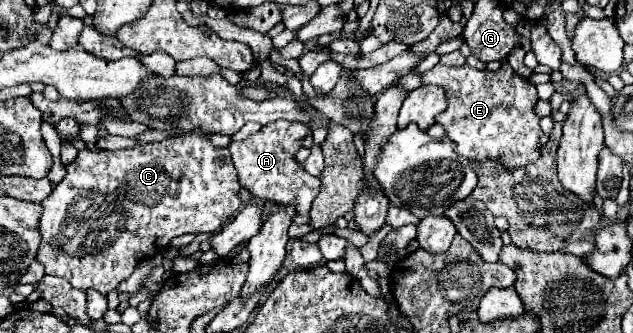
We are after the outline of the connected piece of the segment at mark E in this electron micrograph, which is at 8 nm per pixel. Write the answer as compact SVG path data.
M504 63L498 71L478 71L474 67L462 65L462 67L446 67L446 65L436 65L434 69L422 73L422 85L438 85L446 91L448 99L448 109L442 111L436 117L436 123L446 129L446 135L456 143L456 153L470 159L470 161L486 161L494 159L504 169L512 171L518 167L524 167L528 163L534 163L540 159L540 117L534 113L534 107L538 103L536 87L516 75L508 63Z

